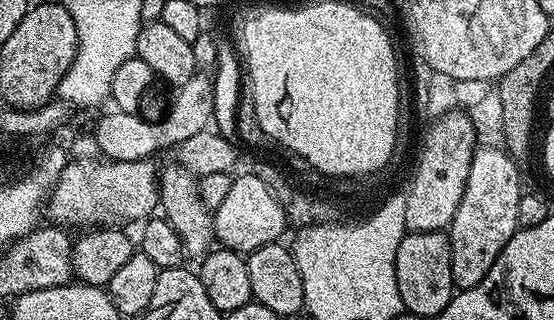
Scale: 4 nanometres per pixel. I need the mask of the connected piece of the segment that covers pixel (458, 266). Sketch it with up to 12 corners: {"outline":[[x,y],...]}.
{"outline":[[476,147],[449,229],[456,289],[520,229],[516,161]]}

